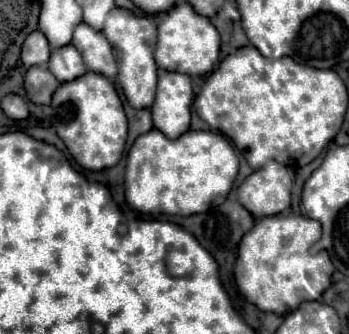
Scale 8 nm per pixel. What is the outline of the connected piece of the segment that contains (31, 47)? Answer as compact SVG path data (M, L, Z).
M33 32L27 36L23 48L21 48L21 60L23 64L29 68L29 66L43 66L47 64L49 60L49 54L51 54L51 48L49 48L49 42L45 38L43 32Z

